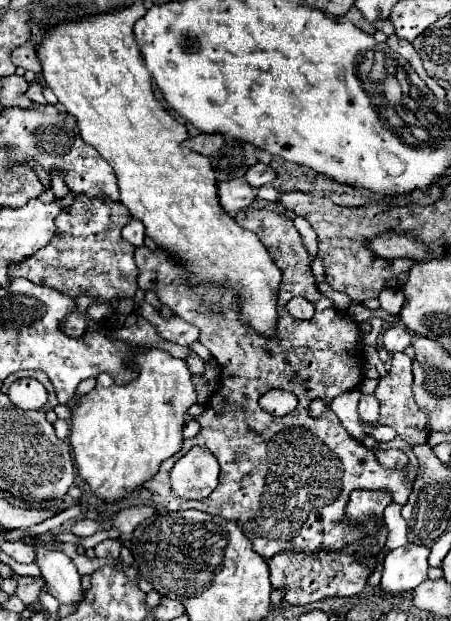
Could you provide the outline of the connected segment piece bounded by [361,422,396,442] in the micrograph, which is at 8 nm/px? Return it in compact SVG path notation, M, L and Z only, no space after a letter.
M363 422L361 425L367 435L373 436L379 442L388 442L396 437L396 432L392 427L380 425L375 428L369 428L369 426L363 424Z

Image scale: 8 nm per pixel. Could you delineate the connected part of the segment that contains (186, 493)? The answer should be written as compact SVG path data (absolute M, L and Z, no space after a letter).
M193 446L171 470L171 488L185 500L201 500L215 490L219 464L207 448Z

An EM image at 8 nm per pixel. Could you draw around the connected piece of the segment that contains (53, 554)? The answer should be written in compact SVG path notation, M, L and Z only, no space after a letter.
M45 540L35 542L35 564L41 570L41 578L51 596L61 604L81 600L81 576L71 558L55 548L49 548Z

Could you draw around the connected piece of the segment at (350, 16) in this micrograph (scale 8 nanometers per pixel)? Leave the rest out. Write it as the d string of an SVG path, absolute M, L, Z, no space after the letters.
M351 8L351 10L349 10L343 18L339 18L339 20L341 20L341 22L351 22L351 24L355 24L357 28L361 28L361 30L367 32L367 34L375 34L375 26L369 24L357 8Z

